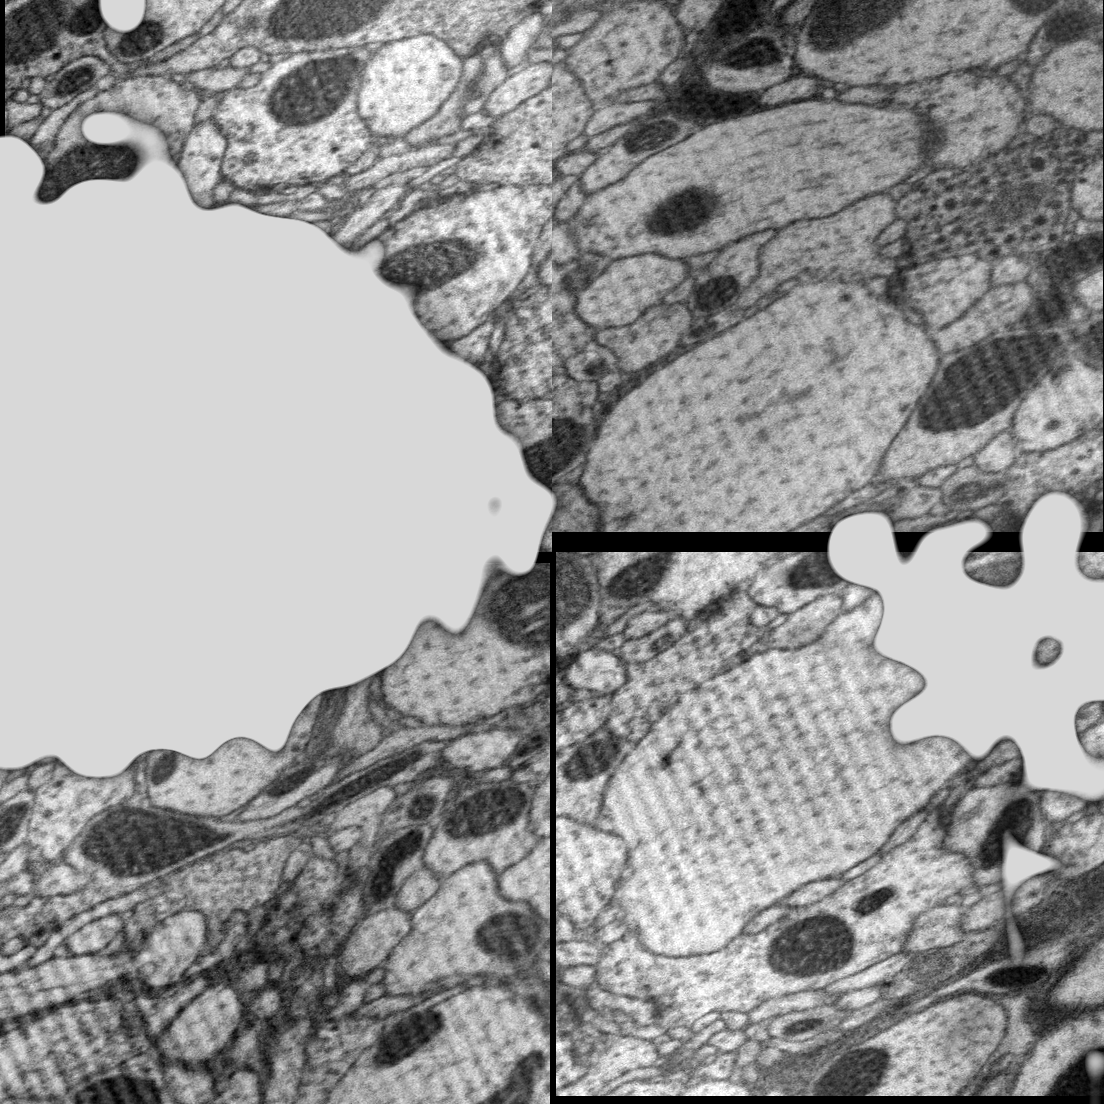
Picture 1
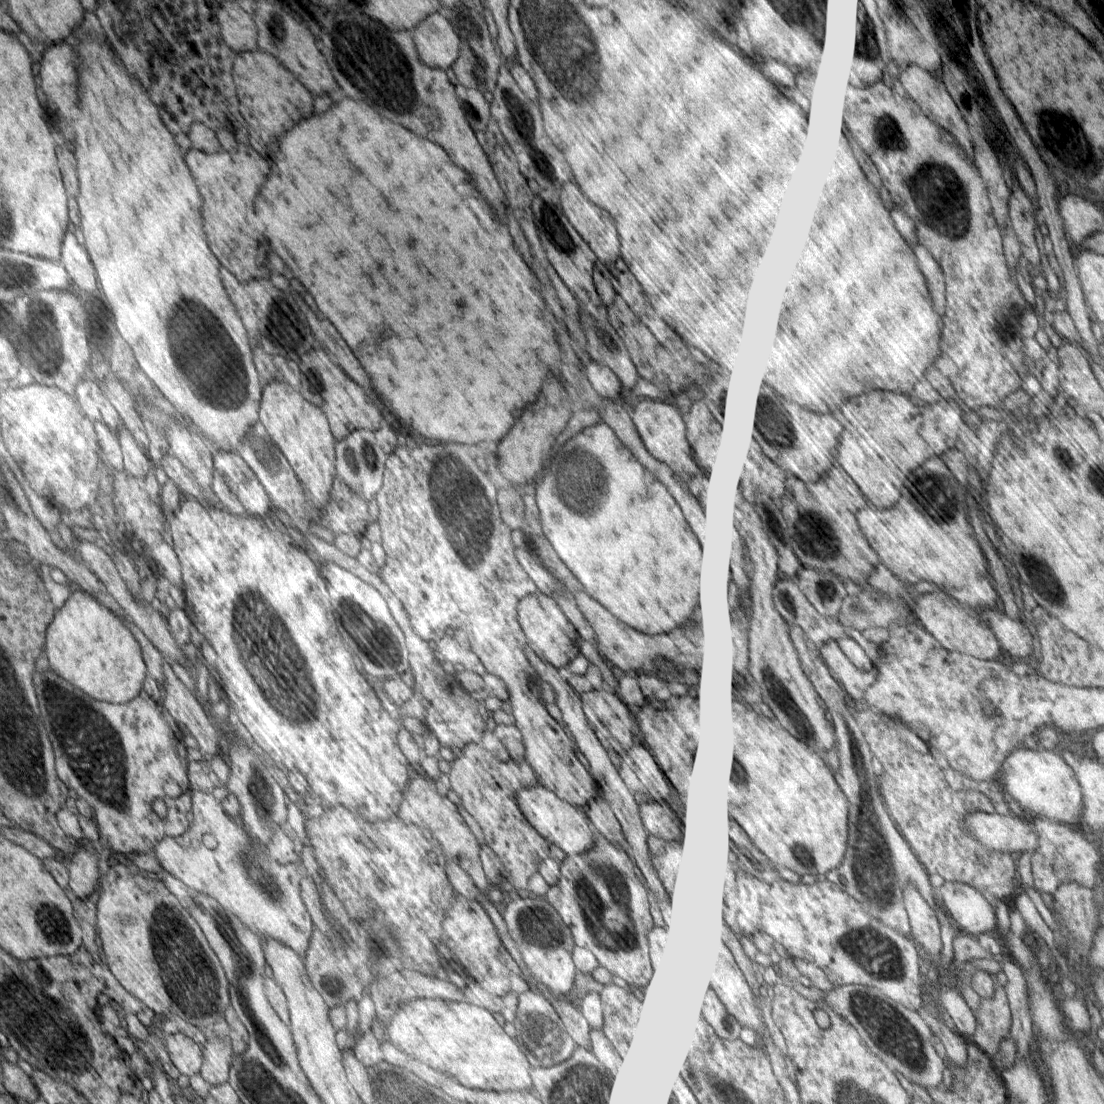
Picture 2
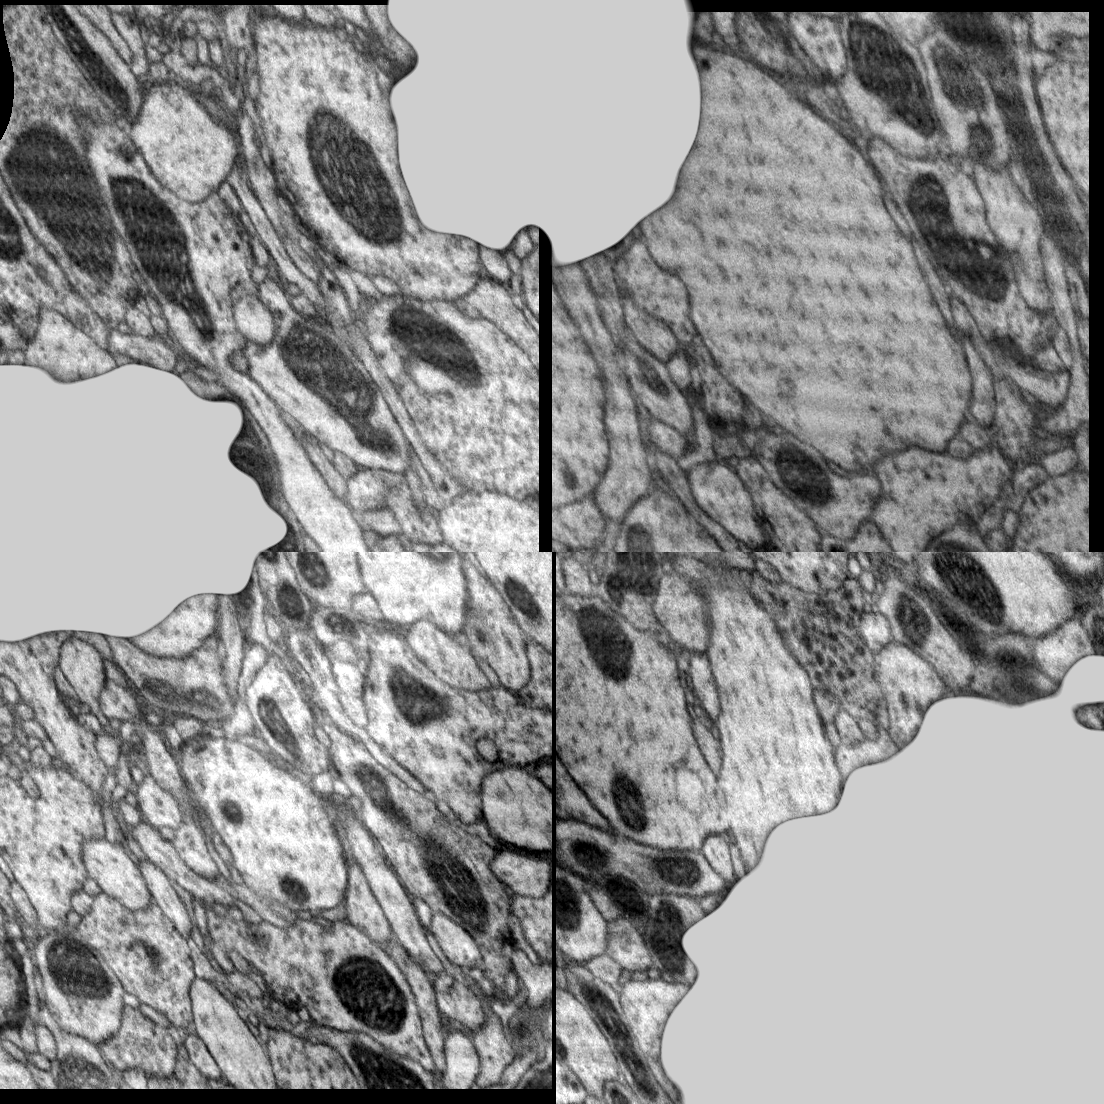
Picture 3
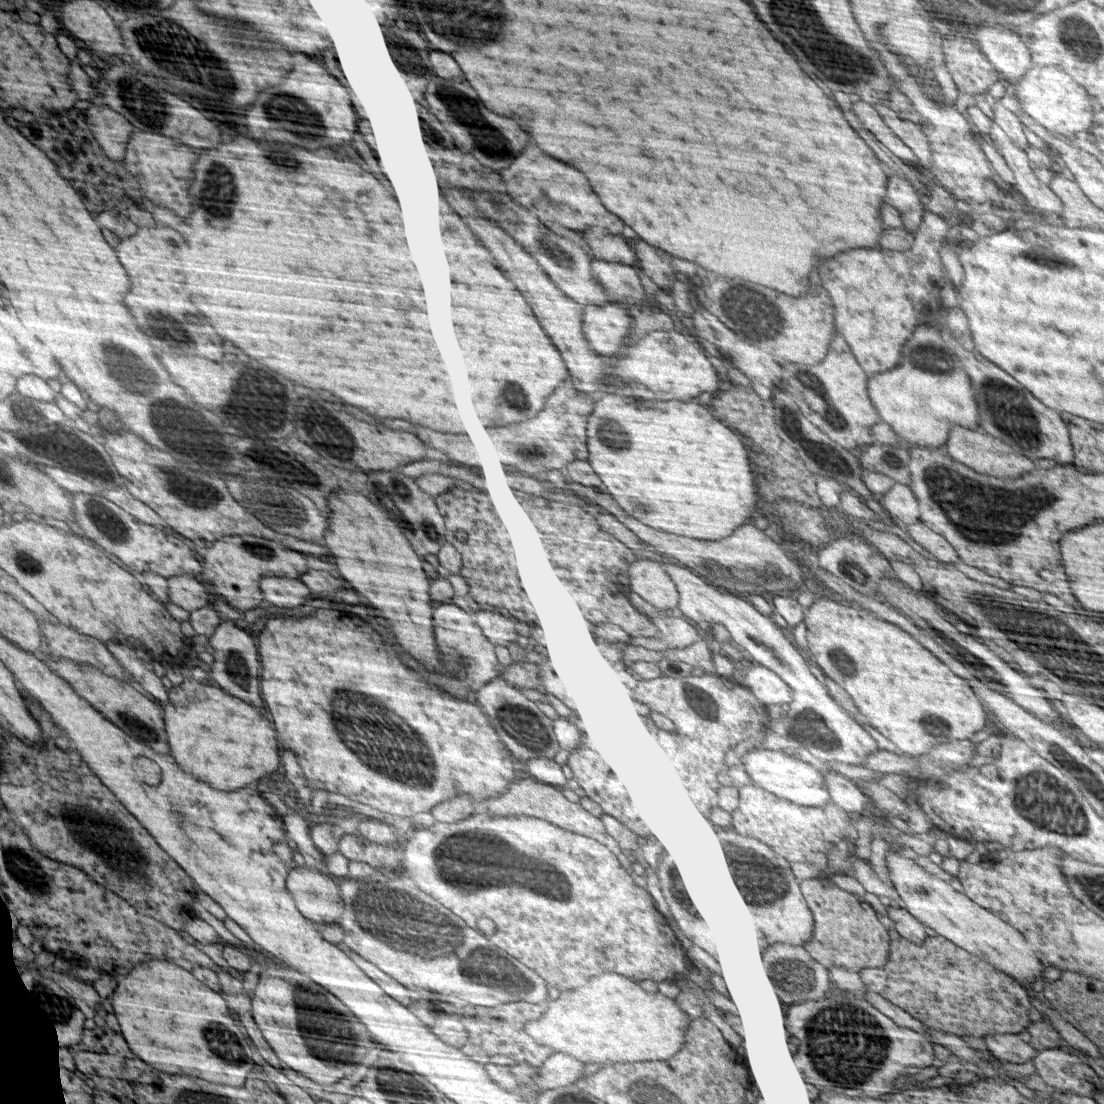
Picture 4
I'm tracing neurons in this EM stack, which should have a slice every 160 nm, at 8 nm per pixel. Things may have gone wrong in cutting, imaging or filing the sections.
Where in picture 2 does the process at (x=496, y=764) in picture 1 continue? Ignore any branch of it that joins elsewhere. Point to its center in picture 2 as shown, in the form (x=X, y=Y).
(x=773, y=662)

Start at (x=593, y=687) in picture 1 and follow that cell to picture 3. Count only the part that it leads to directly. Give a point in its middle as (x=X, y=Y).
(x=719, y=491)

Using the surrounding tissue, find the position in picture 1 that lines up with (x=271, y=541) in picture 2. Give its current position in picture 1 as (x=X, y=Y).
(x=514, y=276)

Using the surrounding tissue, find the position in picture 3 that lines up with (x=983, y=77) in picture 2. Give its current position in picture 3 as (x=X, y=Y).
(x=1050, y=151)

